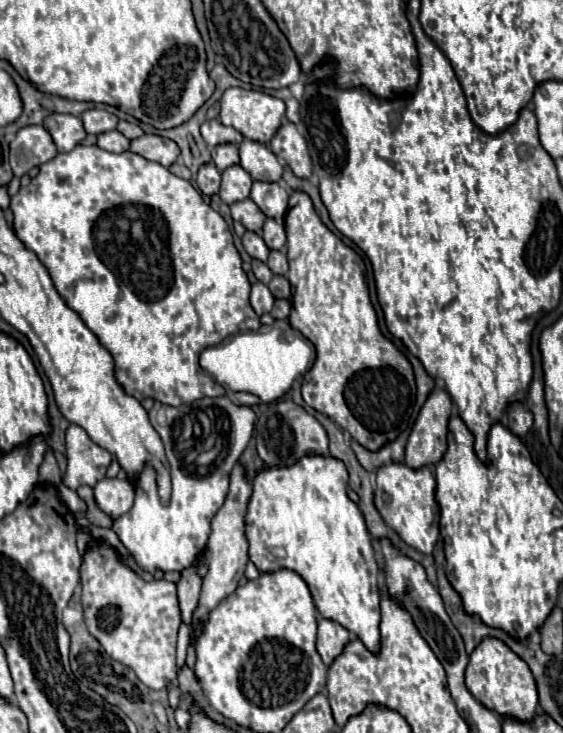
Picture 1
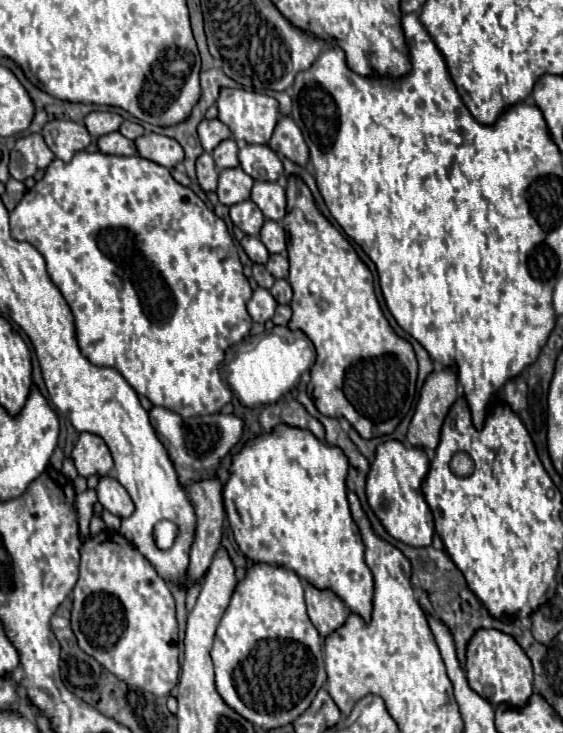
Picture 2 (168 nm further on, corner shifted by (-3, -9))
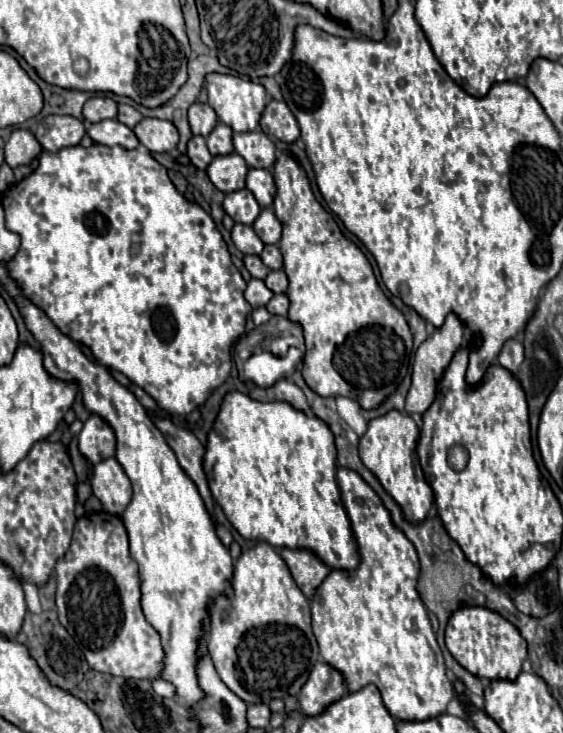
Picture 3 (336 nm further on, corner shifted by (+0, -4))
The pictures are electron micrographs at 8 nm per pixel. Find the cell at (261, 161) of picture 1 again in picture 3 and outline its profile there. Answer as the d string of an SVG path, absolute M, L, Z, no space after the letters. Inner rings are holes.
M247 131L233 135L235 153L239 153L247 167L269 169L275 163L275 145L263 131Z

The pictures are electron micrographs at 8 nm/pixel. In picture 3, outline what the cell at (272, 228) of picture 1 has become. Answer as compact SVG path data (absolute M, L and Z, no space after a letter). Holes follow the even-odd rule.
M263 209L261 211L261 215L255 219L255 223L253 223L253 229L255 229L255 233L261 237L261 241L263 243L271 243L271 245L275 245L279 239L281 239L281 223L279 223L279 219L275 217L275 213L273 213L273 209Z

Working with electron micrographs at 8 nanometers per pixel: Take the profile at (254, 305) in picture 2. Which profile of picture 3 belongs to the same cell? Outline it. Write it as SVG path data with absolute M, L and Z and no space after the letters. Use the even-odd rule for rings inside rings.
M251 279L247 283L247 289L245 289L245 301L257 309L257 307L265 307L269 303L269 299L273 297L273 291L267 289L267 285L261 281L261 279Z

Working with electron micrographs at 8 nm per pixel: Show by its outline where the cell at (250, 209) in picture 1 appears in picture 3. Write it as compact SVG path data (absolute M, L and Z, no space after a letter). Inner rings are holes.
M249 189L227 193L223 201L223 209L235 223L243 223L243 225L251 225L261 213L259 203Z

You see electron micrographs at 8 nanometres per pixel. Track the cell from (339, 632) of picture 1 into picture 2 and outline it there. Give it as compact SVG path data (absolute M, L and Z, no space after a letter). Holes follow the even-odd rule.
M306 584L304 592L306 592L308 616L322 638L330 636L336 628L344 626L344 620L348 618L348 610L332 592L316 590L310 584Z

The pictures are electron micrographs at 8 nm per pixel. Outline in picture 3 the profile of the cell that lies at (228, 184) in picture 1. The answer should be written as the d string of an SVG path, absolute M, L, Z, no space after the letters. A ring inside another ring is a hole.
M237 153L217 155L217 157L213 157L213 161L207 167L207 175L209 175L211 183L223 193L243 189L247 171L249 171L247 163Z

